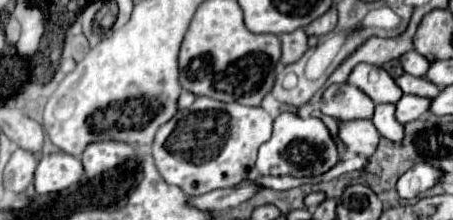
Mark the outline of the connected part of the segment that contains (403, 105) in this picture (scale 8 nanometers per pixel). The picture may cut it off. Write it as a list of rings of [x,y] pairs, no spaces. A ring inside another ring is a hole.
[[[403,95],[395,107],[395,117],[399,123],[409,123],[409,121],[415,121],[419,115],[423,115],[429,107],[431,99],[425,99],[425,97],[419,97],[419,95]]]

